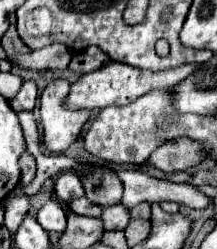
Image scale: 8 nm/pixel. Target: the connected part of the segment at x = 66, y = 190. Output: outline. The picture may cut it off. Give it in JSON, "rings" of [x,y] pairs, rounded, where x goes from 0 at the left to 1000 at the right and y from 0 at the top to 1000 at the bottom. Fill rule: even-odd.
{"rings":[[[313,687],[313,695],[267,703],[267,719],[249,735],[249,775],[286,807],[332,807],[332,799],[359,799],[387,783],[387,751],[378,751],[369,711],[350,695]]]}

